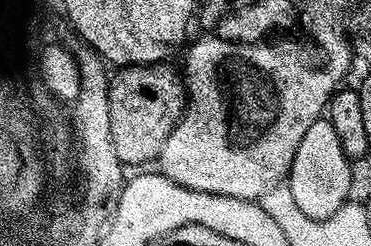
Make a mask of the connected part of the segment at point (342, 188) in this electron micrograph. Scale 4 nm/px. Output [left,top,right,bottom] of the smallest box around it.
[289,118,352,220]

